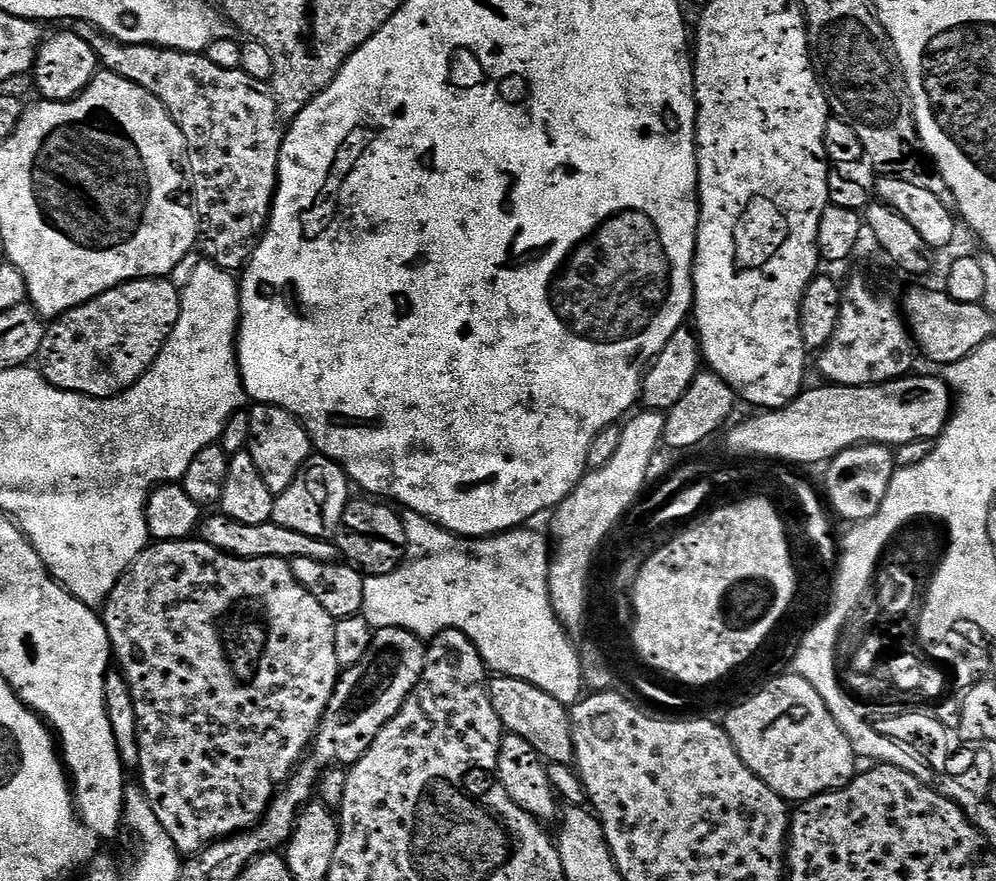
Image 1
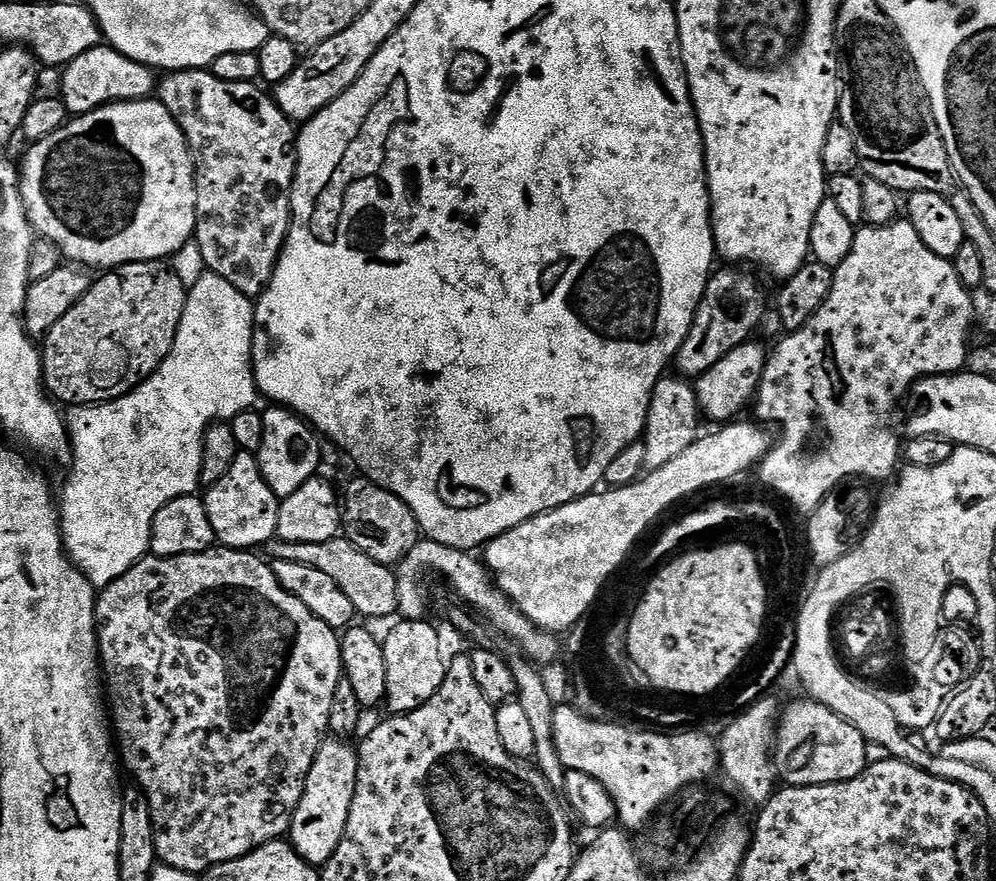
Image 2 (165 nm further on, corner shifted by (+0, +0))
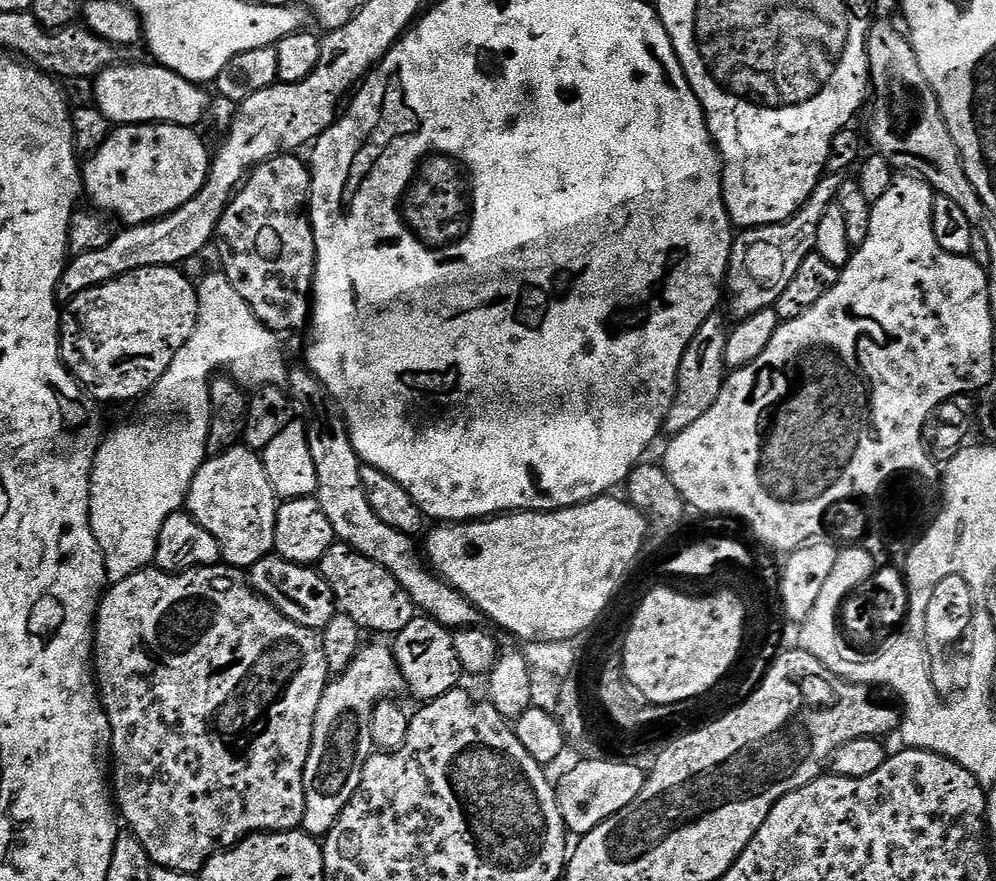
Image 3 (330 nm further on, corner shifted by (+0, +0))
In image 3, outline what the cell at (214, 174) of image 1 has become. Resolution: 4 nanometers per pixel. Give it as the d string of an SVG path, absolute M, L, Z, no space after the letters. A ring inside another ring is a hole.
M296 154L275 156L252 169L222 214L214 237L214 249L220 255L219 267L230 278L230 286L242 294L246 306L250 306L260 322L277 334L307 329L312 310L312 283L316 277L316 247L308 207L312 174L309 165L300 158Z

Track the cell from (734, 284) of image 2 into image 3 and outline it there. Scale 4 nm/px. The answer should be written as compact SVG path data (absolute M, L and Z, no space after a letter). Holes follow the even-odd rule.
M840 174L825 175L807 202L789 220L761 228L745 228L733 239L726 292L727 295L736 296L732 304L736 307L738 317L754 316L762 310L776 307L786 285L794 279L794 274L798 274L802 258L815 252L818 225L822 223L826 210L830 210L830 206L836 202L836 195L844 181L845 177Z

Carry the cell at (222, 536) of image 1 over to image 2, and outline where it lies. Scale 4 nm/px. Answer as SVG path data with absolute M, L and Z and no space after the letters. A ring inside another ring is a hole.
M343 535L326 542L298 542L297 544L276 538L267 545L266 552L272 560L302 562L302 566L314 566L314 570L322 570L322 574L330 577L346 593L346 598L350 598L357 617L369 616L372 620L384 620L387 616L397 615L397 573L389 565L374 562L374 558L362 554L362 550L358 550L358 546L345 540Z

